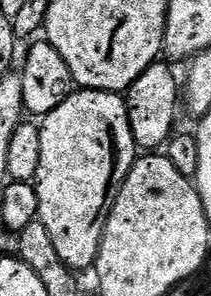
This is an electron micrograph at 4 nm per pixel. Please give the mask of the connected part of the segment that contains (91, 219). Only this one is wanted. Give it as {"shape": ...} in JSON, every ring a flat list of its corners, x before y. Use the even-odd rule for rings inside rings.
{"shape":[[78,89,40,123,38,218,48,229,60,261,76,273,93,268,104,225,136,158,126,100,112,91]]}

